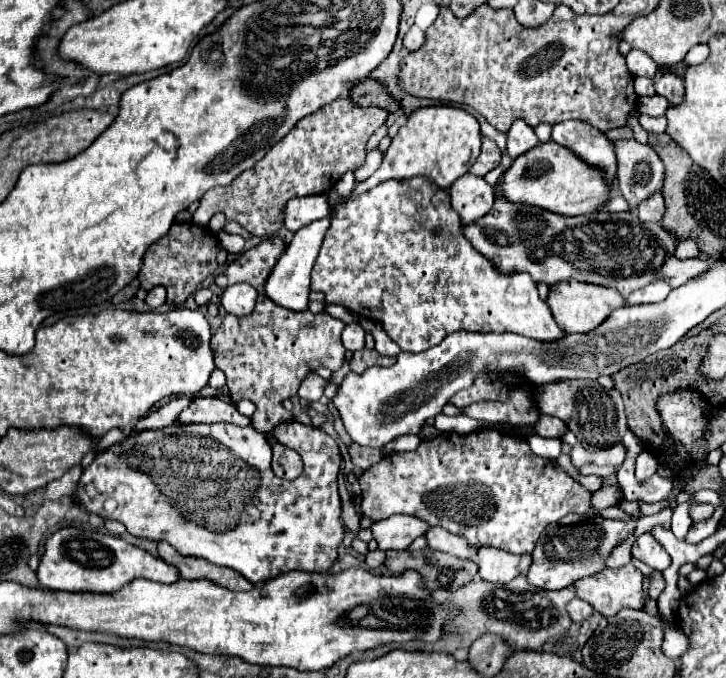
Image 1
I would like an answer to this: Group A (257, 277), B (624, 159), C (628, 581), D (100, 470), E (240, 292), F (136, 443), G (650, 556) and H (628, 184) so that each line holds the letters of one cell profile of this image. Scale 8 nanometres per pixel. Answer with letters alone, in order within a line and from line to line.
A
B H
C
D F
E
G

